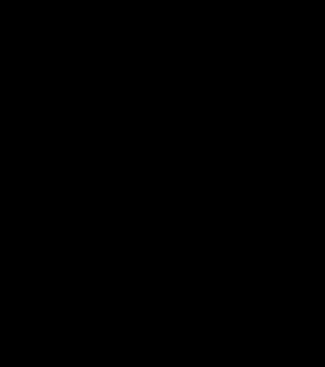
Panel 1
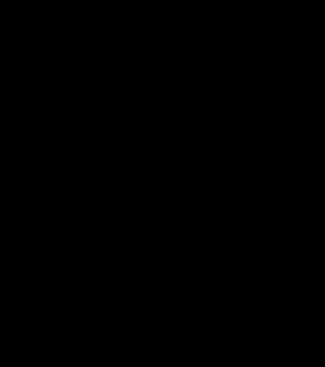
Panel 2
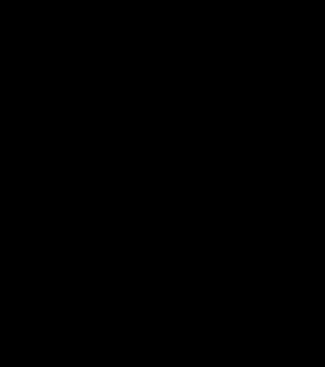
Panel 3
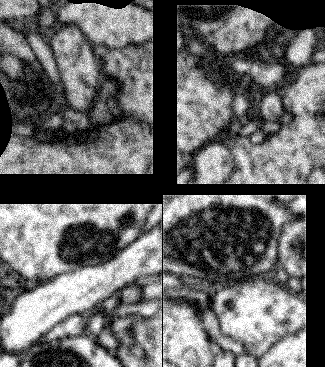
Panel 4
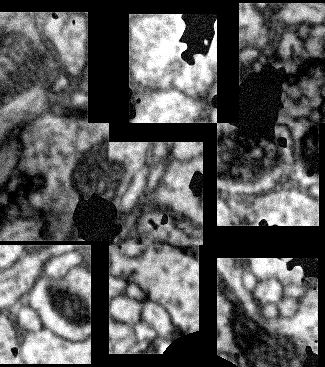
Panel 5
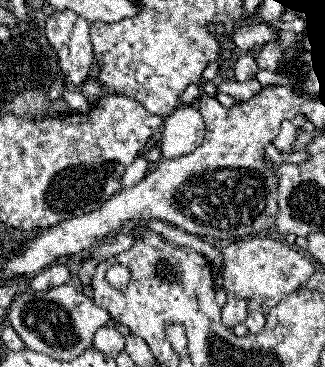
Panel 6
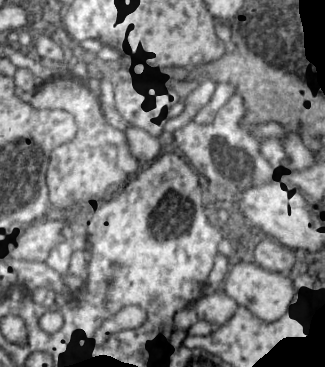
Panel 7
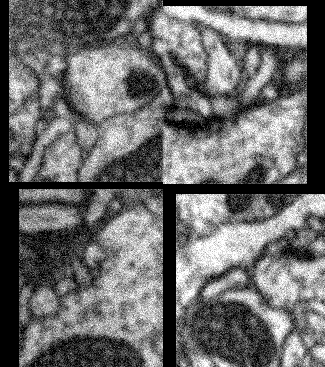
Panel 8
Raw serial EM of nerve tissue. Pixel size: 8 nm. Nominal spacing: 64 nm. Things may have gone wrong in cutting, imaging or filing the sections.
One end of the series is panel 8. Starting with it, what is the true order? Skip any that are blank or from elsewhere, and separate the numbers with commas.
8, 4, 6, 5, 7

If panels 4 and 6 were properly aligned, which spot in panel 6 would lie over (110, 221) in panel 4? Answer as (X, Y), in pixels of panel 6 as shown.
(96, 167)

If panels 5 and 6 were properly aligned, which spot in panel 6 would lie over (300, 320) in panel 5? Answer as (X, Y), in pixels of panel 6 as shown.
(270, 338)

